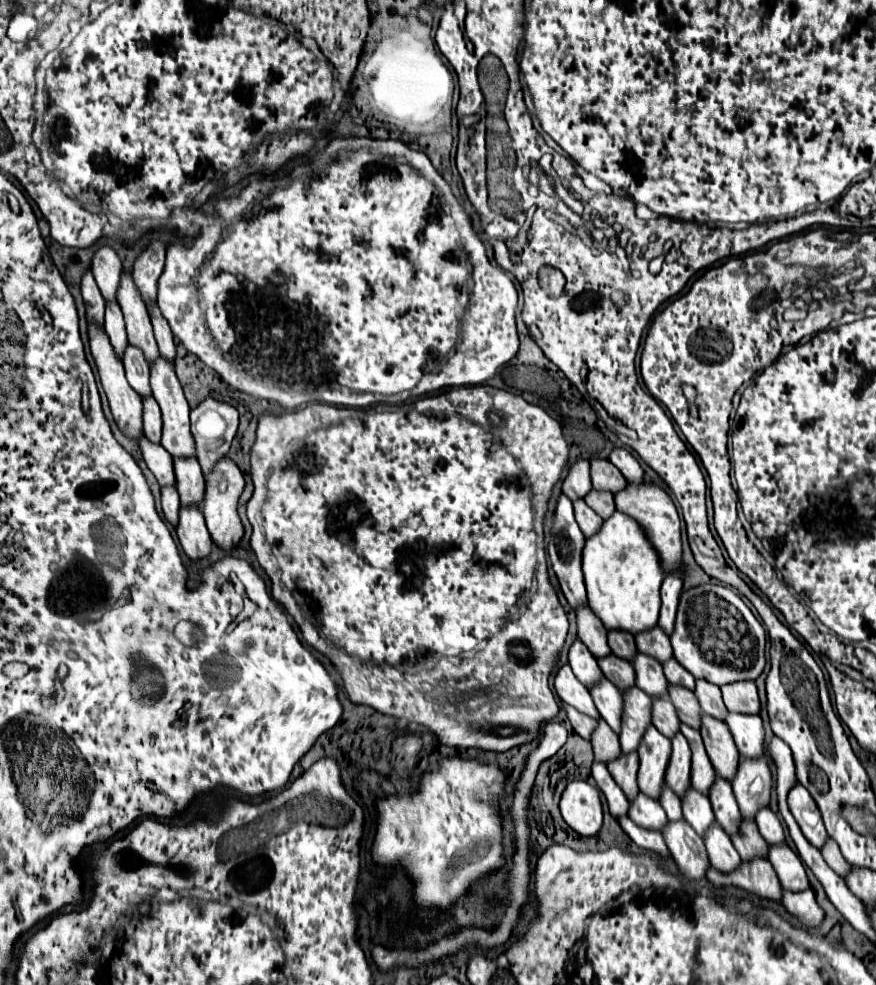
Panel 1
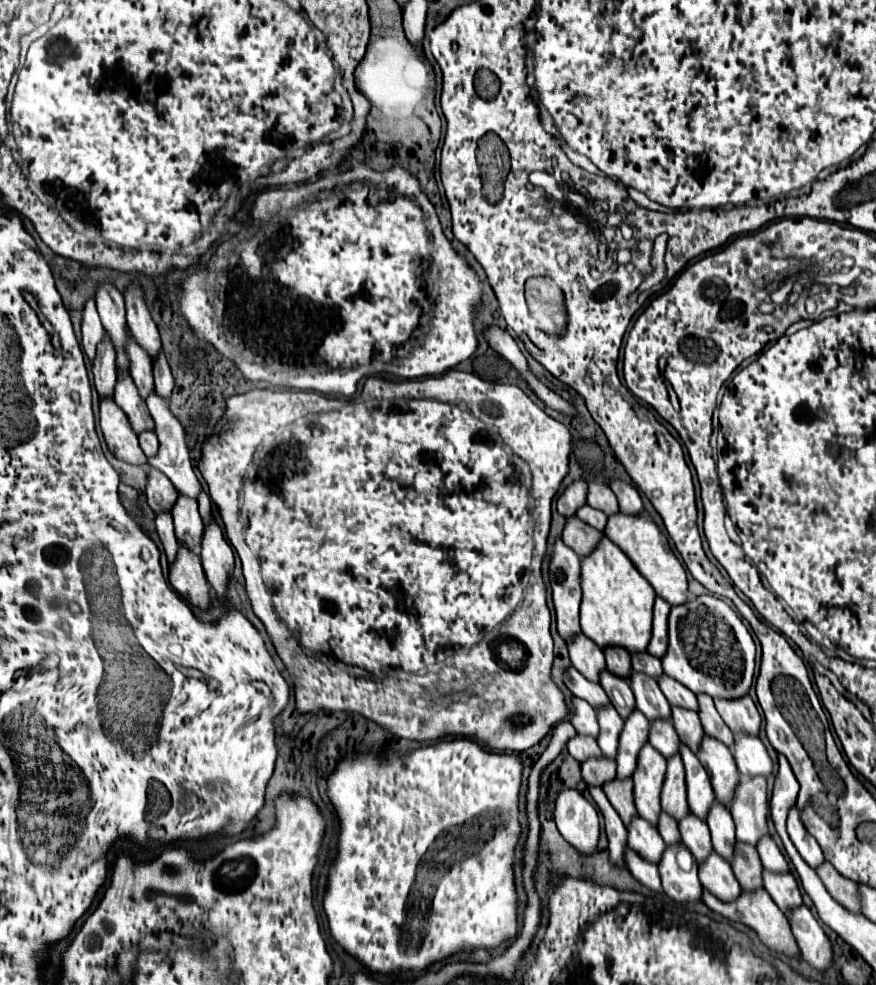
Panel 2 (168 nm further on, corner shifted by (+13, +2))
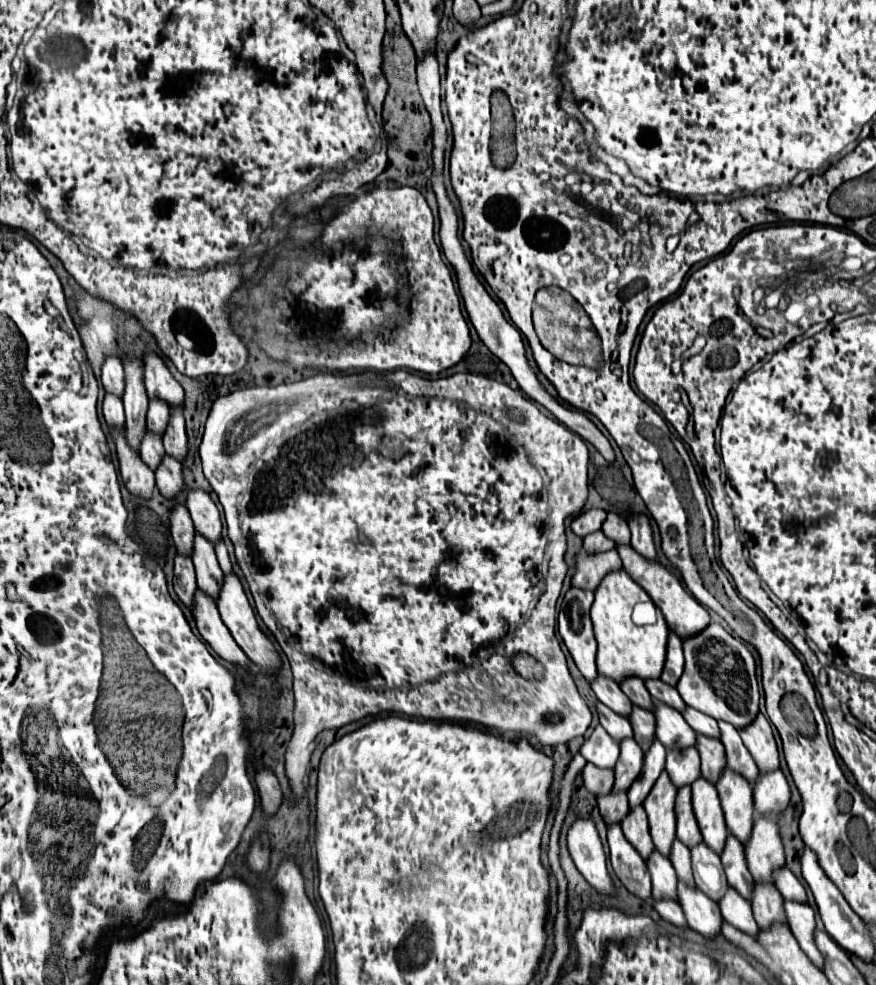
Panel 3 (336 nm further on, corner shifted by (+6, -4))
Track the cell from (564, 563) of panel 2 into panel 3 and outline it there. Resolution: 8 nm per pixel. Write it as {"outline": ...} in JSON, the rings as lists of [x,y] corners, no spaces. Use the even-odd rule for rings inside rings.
{"outline":[[[570,587],[560,615],[558,615],[558,633],[568,647],[572,659],[580,673],[592,681],[596,673],[596,639],[592,633],[590,621],[590,605],[594,601],[594,593],[578,587]]]}

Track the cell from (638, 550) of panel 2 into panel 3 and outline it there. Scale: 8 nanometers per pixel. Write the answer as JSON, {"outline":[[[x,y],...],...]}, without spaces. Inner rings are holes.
{"outline":[[[616,545],[616,551],[620,553],[624,569],[634,577],[634,581],[638,581],[638,585],[642,585],[646,589],[646,593],[652,597],[656,607],[662,611],[668,627],[674,633],[678,633],[678,637],[696,635],[710,623],[710,615],[708,615],[706,607],[700,605],[694,599],[694,595],[690,595],[690,591],[684,589],[682,581],[668,567],[664,567],[658,559],[646,559],[646,557],[638,555],[638,551],[634,551],[632,545]]]}

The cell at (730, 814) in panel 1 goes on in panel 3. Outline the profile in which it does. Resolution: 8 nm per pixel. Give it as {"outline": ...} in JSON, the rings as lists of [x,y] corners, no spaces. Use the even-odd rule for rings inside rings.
{"outline":[[[728,833],[728,837],[726,837],[726,847],[722,851],[722,865],[724,865],[730,887],[738,889],[738,893],[742,897],[750,899],[754,879],[752,879],[752,875],[750,875],[750,871],[746,867],[744,845],[732,833]]]}

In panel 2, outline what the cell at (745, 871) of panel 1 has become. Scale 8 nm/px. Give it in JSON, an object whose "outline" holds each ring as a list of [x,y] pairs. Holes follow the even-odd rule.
{"outline":[[[759,889],[759,891],[755,891],[755,893],[741,893],[741,897],[739,897],[737,901],[733,901],[733,903],[723,903],[723,901],[719,901],[717,897],[713,897],[711,893],[703,893],[703,903],[705,903],[713,913],[719,913],[719,915],[725,917],[725,919],[739,921],[739,923],[751,927],[751,929],[759,935],[761,943],[765,943],[769,949],[775,949],[775,951],[779,951],[779,953],[783,953],[783,955],[787,955],[787,957],[801,959],[799,947],[797,947],[797,941],[795,941],[795,937],[793,937],[793,933],[791,933],[791,927],[789,927],[789,923],[787,923],[787,917],[777,909],[777,905],[771,901],[771,897],[769,897],[769,893],[767,893],[765,889]]]}

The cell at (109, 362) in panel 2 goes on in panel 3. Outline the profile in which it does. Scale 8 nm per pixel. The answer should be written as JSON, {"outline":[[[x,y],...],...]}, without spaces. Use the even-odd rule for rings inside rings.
{"outline":[[[106,393],[104,403],[102,403],[102,413],[106,423],[112,425],[124,425],[124,411],[122,411],[122,399],[118,395]]]}

